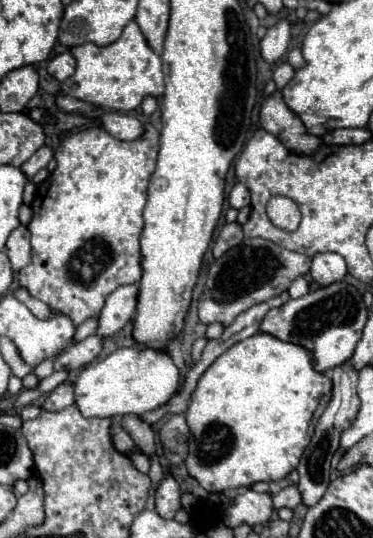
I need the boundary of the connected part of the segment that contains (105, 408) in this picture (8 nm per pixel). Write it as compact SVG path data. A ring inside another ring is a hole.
M147 346L119 348L111 352L105 360L85 366L85 370L75 380L75 404L81 414L91 418L115 418L127 414L145 414L167 404L171 396L179 390L179 368L165 350L155 350Z

